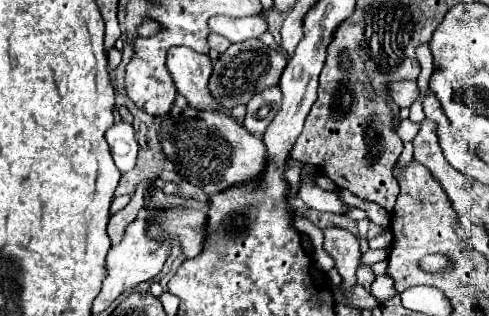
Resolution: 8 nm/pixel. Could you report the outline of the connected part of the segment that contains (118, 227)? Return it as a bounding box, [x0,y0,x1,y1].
[108,183,150,243]

